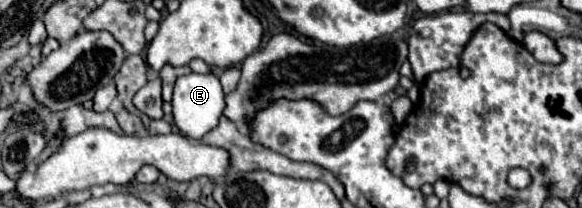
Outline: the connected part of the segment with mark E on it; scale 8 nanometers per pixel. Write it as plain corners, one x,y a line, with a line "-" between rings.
189,73
175,81
171,105
173,105
173,119
175,119
175,125
179,127
179,131
183,135
187,135
189,139
199,141
199,139
203,139
205,133
209,133
211,129
217,127
219,117
223,115
223,109
225,109
225,93
221,89
219,79
213,73
209,73
209,75

